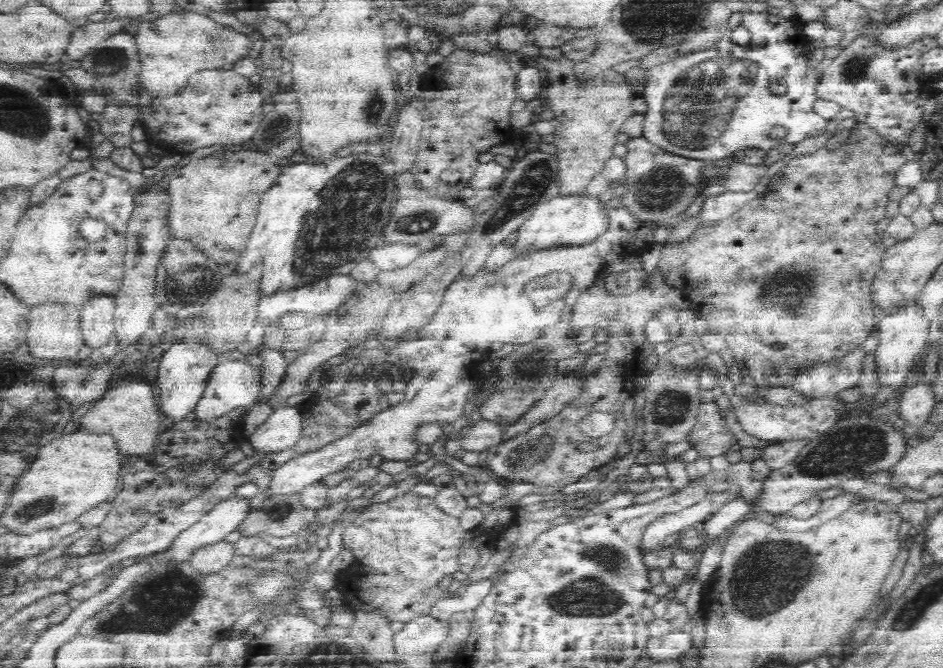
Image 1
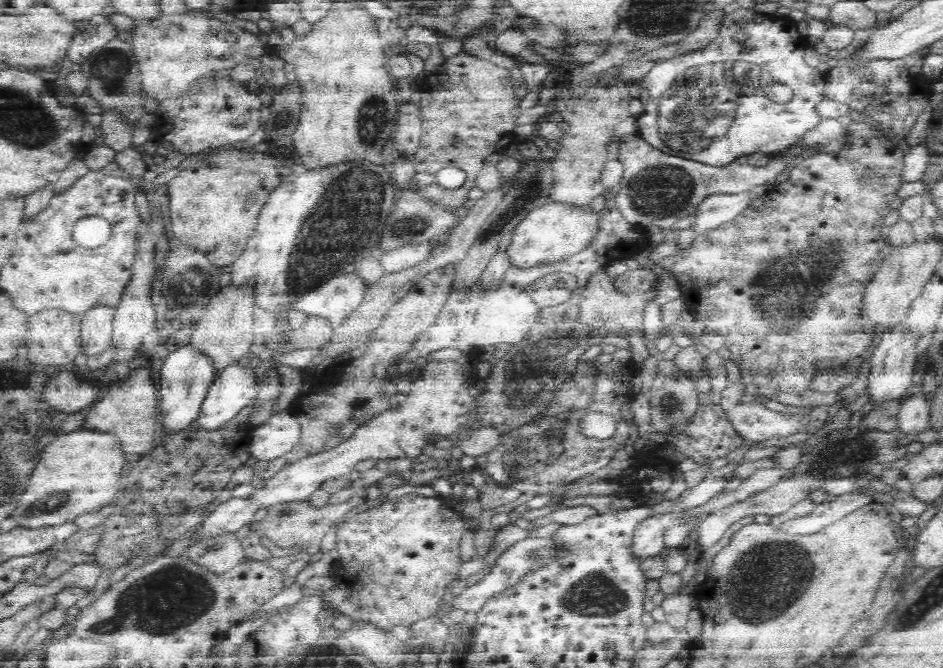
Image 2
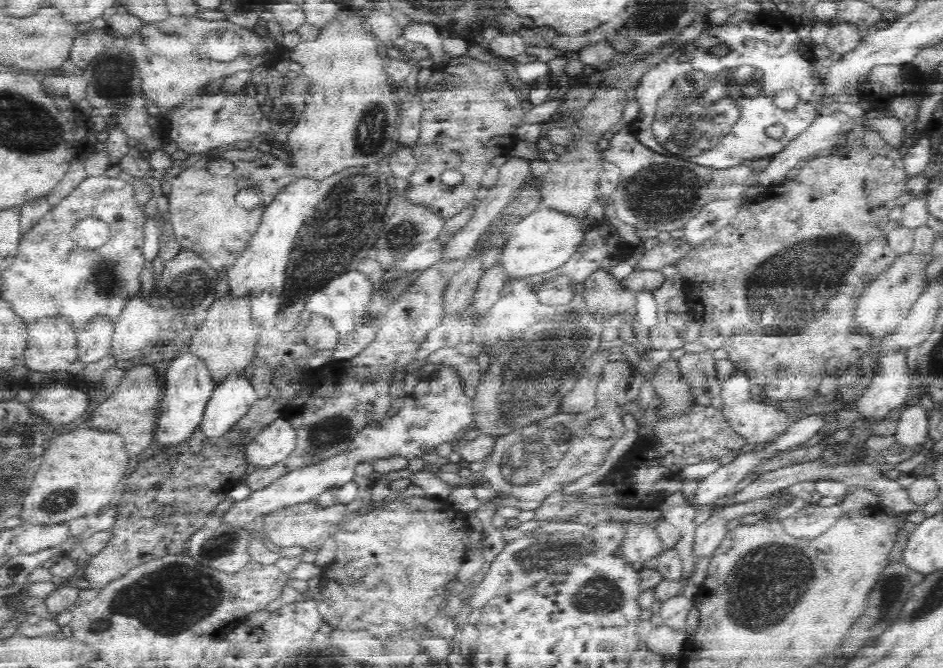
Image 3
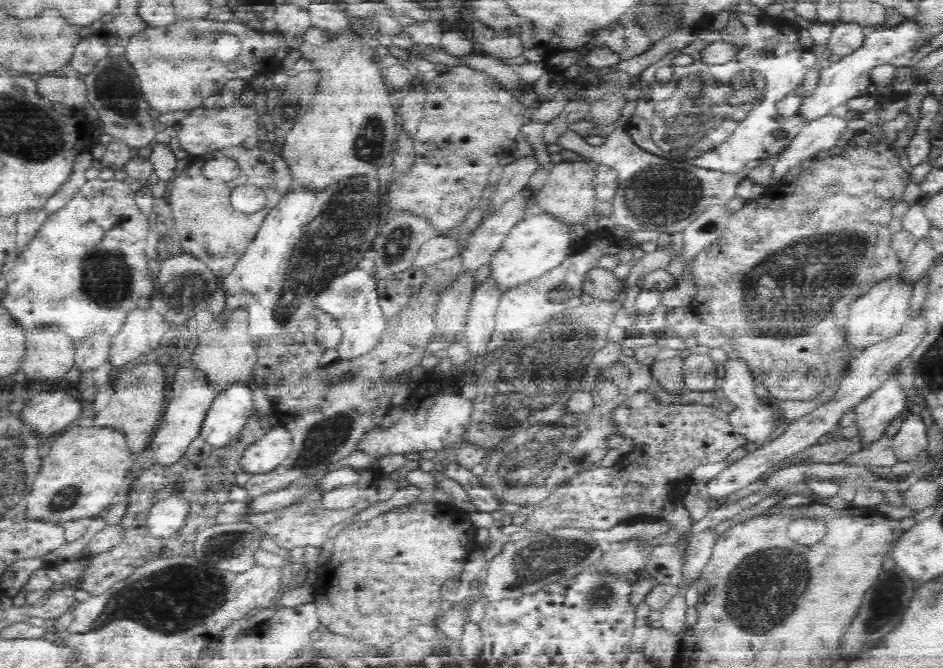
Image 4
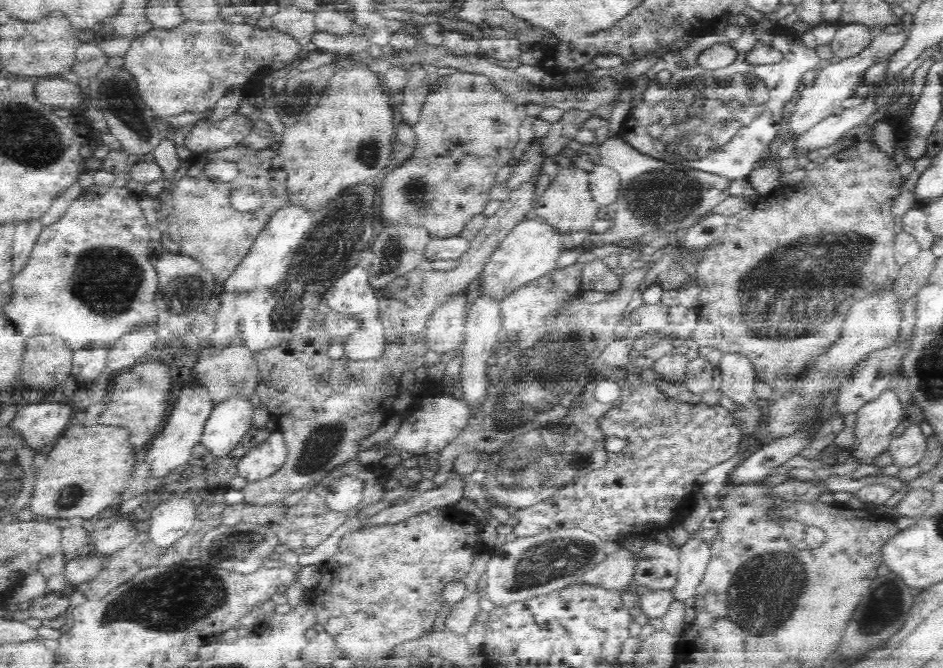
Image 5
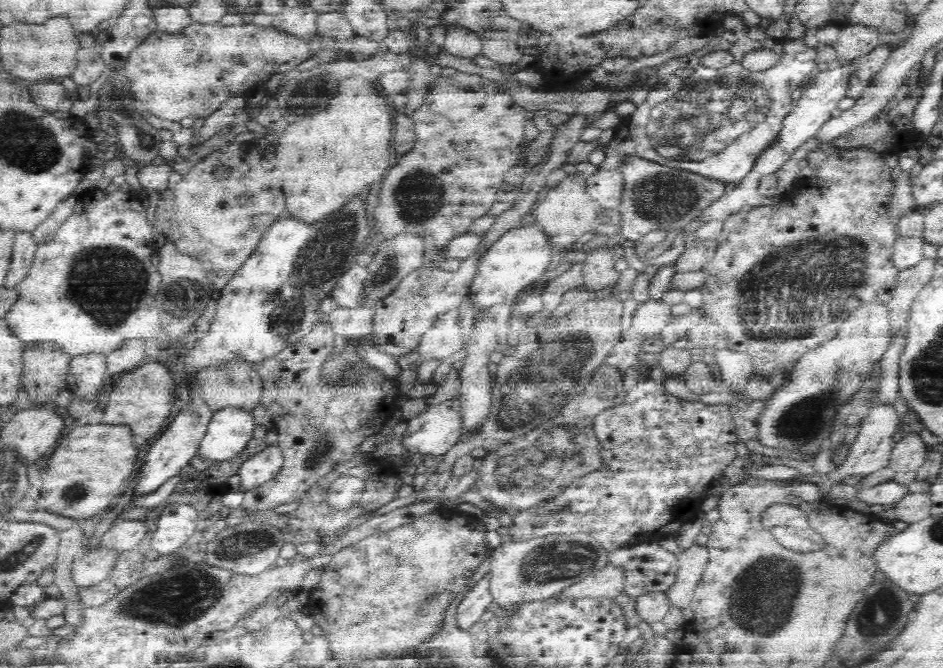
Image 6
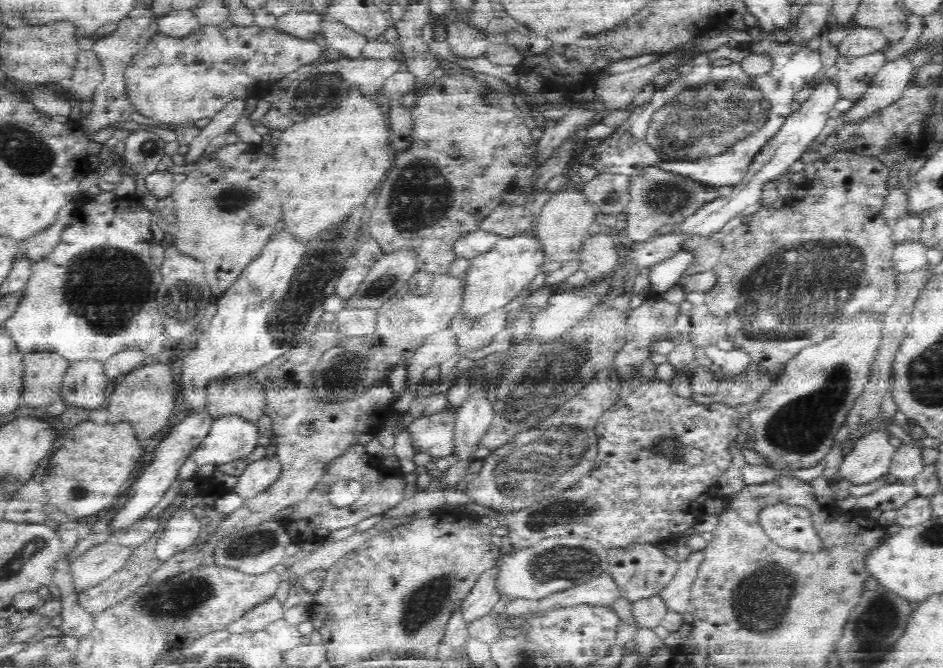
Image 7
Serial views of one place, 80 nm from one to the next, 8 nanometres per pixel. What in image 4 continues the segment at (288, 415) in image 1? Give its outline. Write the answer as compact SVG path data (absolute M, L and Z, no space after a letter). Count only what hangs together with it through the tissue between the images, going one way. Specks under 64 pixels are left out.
M281 423L262 434L254 444L245 448L240 459L242 471L252 474L260 474L268 470L274 470L276 466L291 453L293 449L293 436Z

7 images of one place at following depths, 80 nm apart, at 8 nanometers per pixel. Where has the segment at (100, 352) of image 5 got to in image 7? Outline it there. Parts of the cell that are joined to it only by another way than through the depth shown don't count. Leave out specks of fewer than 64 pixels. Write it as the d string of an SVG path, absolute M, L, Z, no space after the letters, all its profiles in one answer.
M72 360L63 379L61 396L67 407L99 409L105 404L104 390L108 379L102 360Z

